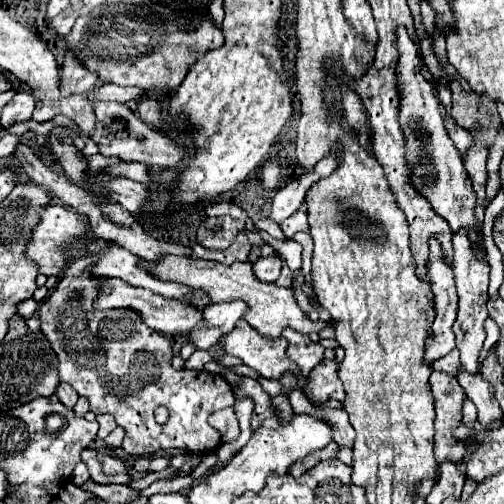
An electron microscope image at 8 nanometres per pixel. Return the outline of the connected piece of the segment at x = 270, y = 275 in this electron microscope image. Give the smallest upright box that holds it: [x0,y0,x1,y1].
[254,255,282,283]

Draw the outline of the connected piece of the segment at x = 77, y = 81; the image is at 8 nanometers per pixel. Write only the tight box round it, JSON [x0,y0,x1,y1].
[60,53,98,95]

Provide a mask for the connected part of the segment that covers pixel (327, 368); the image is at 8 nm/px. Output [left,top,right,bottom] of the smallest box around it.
[302,361,344,403]

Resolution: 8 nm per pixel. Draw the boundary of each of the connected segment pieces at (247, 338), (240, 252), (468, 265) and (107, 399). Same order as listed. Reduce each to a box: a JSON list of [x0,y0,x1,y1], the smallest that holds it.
[[218,319,296,379],[194,231,250,265],[454,231,490,373],[38,257,234,457]]

